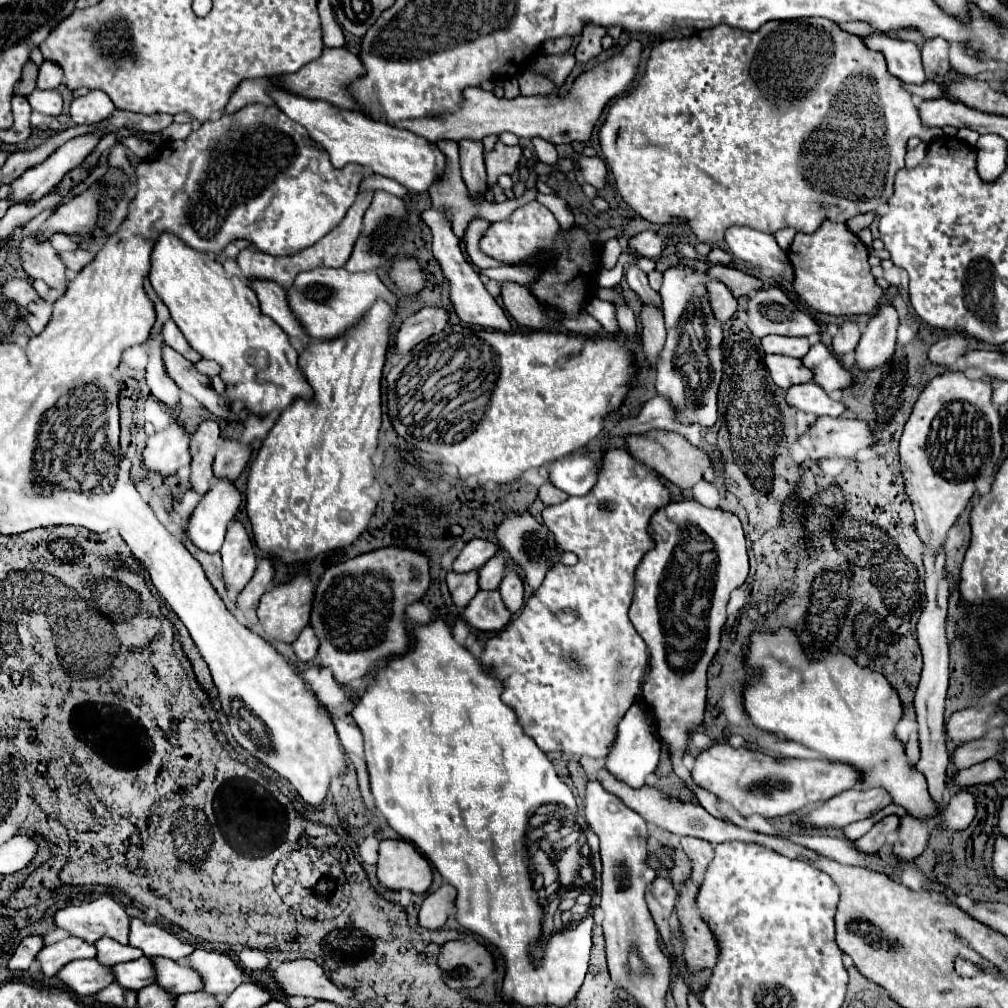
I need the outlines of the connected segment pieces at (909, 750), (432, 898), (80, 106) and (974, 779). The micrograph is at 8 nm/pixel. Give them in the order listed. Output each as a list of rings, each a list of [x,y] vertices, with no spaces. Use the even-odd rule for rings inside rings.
[[[914,737],[907,742],[905,752],[907,758],[909,758],[909,762],[915,766],[920,758],[920,747],[917,738]]]
[[[443,884],[439,890],[429,894],[419,908],[419,926],[425,930],[439,930],[447,922],[455,906],[455,888]]]
[[[91,90],[89,94],[75,98],[71,102],[71,120],[75,124],[93,126],[93,124],[99,124],[101,120],[109,118],[113,110],[115,110],[115,106],[105,92]]]
[[[991,758],[987,762],[979,762],[967,770],[959,770],[959,774],[955,776],[955,782],[961,786],[961,788],[969,788],[973,784],[989,784],[989,782],[995,782],[999,778],[1003,778],[1005,774],[1005,768],[999,760]]]

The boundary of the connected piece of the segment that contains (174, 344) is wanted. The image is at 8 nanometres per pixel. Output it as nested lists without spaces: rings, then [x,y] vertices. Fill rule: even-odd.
[[[167,320],[165,322],[165,326],[163,326],[163,340],[165,340],[165,344],[167,346],[171,346],[173,350],[177,350],[179,354],[183,354],[187,360],[191,360],[191,362],[197,362],[197,360],[201,360],[201,356],[195,352],[195,350],[191,350],[191,346],[187,344],[187,340],[183,338],[183,334],[179,332],[179,328],[171,322],[171,320]]]

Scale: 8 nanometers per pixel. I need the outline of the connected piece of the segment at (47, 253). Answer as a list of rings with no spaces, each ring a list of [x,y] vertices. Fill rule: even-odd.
[[[27,236],[21,242],[21,260],[23,270],[31,278],[45,280],[47,286],[65,292],[67,288],[67,274],[59,254],[53,250],[51,242],[37,242],[35,236]]]

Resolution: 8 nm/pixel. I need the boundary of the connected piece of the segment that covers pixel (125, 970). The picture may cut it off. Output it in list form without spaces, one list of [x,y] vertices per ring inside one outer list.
[[[147,956],[137,958],[133,962],[125,962],[125,964],[115,964],[113,968],[115,974],[115,982],[127,990],[139,990],[143,986],[149,986],[155,982],[153,978],[153,966],[149,962]]]

